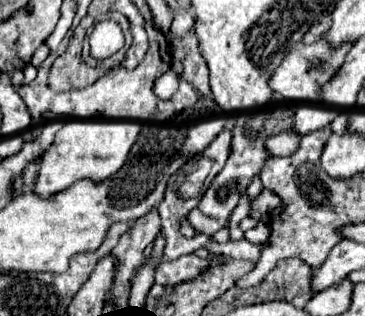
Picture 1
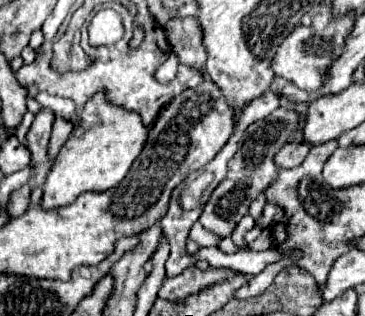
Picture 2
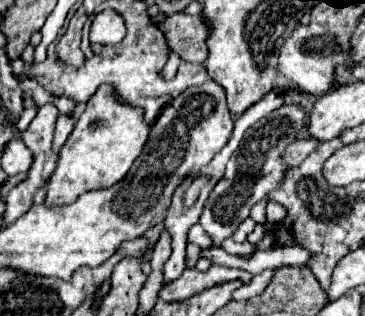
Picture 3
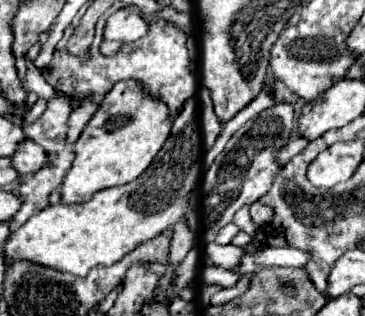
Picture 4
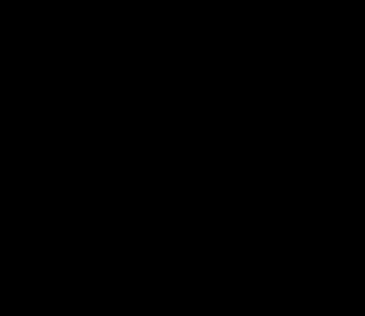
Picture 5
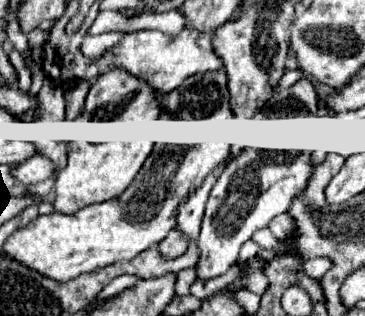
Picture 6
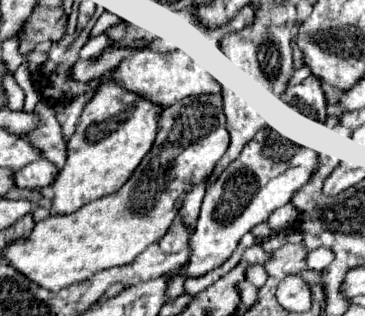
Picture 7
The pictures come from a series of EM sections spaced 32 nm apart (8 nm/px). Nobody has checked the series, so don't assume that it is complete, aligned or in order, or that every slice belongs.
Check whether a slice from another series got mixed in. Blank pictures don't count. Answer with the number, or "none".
none

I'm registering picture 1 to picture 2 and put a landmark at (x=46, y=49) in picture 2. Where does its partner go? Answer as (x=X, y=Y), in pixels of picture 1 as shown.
(x=49, y=66)

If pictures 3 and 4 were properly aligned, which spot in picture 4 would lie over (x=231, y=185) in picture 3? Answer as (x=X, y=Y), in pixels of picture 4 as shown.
(x=215, y=187)

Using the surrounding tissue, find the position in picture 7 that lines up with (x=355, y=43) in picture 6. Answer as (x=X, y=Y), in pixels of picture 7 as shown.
(x=359, y=43)

